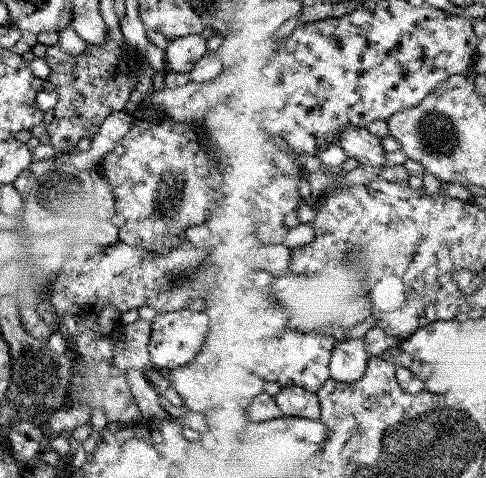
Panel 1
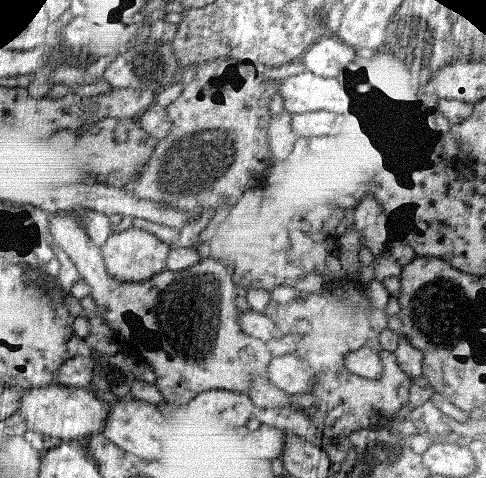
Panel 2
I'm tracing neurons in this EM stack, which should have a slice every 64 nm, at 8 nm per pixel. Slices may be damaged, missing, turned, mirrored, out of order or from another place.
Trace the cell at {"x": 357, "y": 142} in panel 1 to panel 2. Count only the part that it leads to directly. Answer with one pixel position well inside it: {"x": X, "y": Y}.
{"x": 369, "y": 220}

